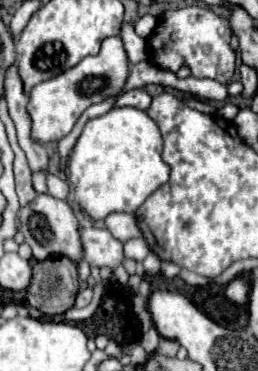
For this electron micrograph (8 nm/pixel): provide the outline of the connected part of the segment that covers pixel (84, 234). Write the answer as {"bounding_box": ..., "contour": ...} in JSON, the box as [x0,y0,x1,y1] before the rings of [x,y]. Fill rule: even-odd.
{"bounding_box":[80,227,124,267],"contour":[[[86,227],[80,229],[82,239],[82,259],[92,267],[116,267],[124,259],[122,243],[112,237],[108,229]]]}

